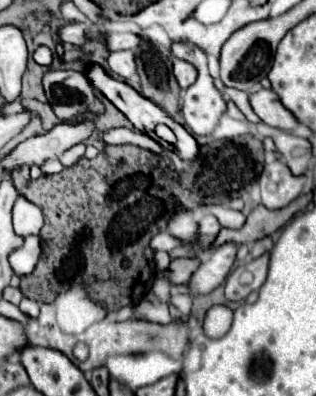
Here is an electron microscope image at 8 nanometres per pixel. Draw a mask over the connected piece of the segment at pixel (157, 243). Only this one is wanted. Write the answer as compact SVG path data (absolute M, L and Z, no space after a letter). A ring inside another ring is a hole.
M168 231L158 233L158 235L152 239L152 243L150 243L152 251L172 251L172 249L178 249L178 247L184 247L184 245L186 245L186 243L182 243L182 239L174 239Z

